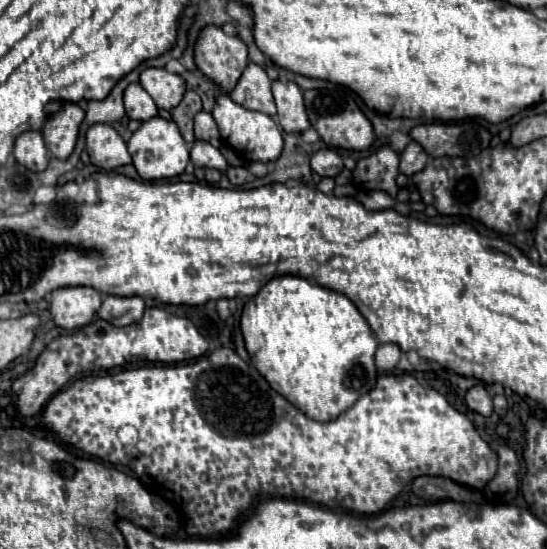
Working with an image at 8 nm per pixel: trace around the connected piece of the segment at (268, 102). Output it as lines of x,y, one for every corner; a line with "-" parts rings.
250,62
238,80
236,88
232,90
230,98
242,104
248,110
258,110
268,116
276,116
276,102
272,96
272,82
266,76
264,68

